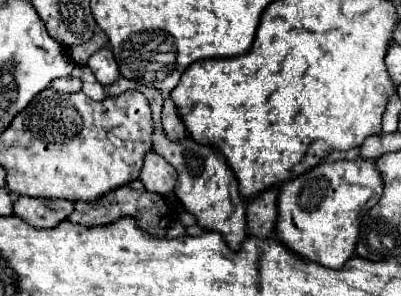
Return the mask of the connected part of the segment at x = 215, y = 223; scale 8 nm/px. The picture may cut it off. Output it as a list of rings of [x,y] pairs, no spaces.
[[[118,78],[114,84],[108,86],[108,94],[110,96],[118,96],[126,90],[138,90],[142,94],[146,94],[150,106],[152,106],[152,120],[154,120],[154,136],[152,136],[152,148],[164,156],[178,172],[178,184],[174,188],[176,198],[184,204],[184,208],[196,216],[196,222],[200,228],[204,230],[212,230],[212,232],[220,232],[224,242],[228,242],[228,246],[232,250],[240,250],[240,244],[244,242],[246,234],[246,208],[244,208],[244,200],[238,194],[238,182],[230,170],[230,166],[226,164],[226,160],[210,150],[208,146],[198,146],[192,138],[184,138],[178,142],[172,142],[166,138],[164,130],[162,130],[162,122],[160,122],[160,112],[162,112],[162,104],[164,98],[158,90],[142,86],[138,82],[126,80],[126,78]]]

